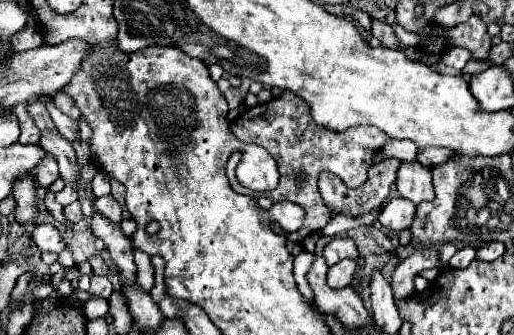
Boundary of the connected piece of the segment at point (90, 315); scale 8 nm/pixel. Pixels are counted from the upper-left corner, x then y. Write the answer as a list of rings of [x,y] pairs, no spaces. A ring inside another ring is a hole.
[[[92,297],[84,303],[84,313],[87,319],[105,318],[109,314],[108,300]]]

